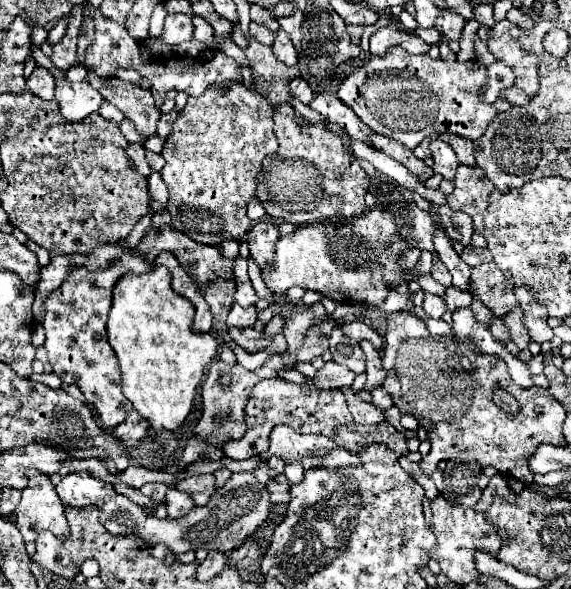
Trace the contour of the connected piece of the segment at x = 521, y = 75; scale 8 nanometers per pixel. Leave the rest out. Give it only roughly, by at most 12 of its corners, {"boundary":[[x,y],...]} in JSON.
{"boundary":[[490,28],[488,48],[514,70],[516,86],[538,92],[538,58],[510,36]]}

